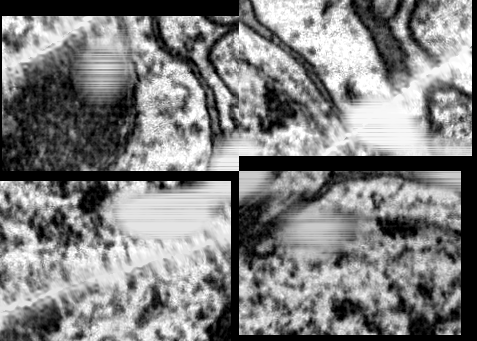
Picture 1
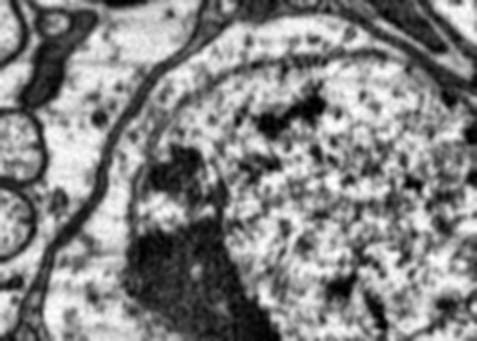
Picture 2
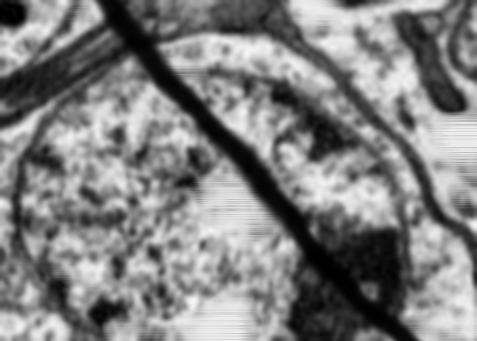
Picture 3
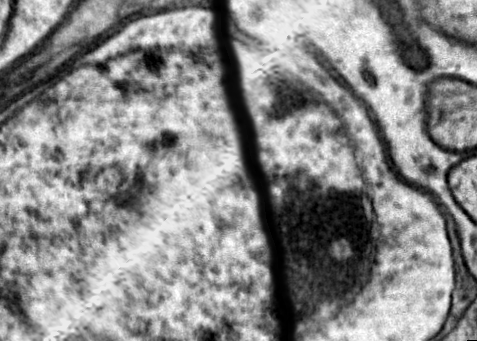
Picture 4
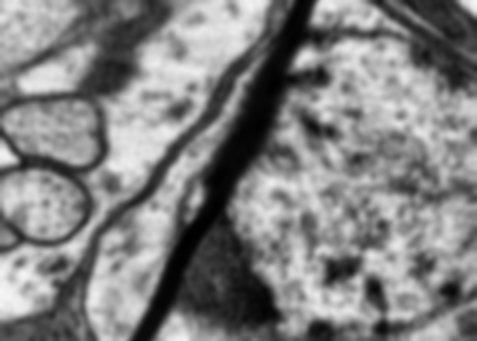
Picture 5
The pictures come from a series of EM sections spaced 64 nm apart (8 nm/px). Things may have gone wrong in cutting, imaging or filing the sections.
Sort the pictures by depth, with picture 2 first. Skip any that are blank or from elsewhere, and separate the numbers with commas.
2, 5, 1, 4, 3

